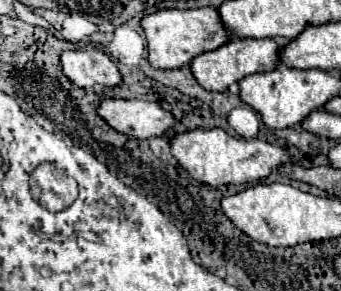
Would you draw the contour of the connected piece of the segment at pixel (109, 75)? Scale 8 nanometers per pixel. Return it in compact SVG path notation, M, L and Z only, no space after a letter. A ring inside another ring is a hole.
M98 48L70 50L60 56L62 72L70 78L74 86L92 88L96 84L114 88L122 84L118 66Z

